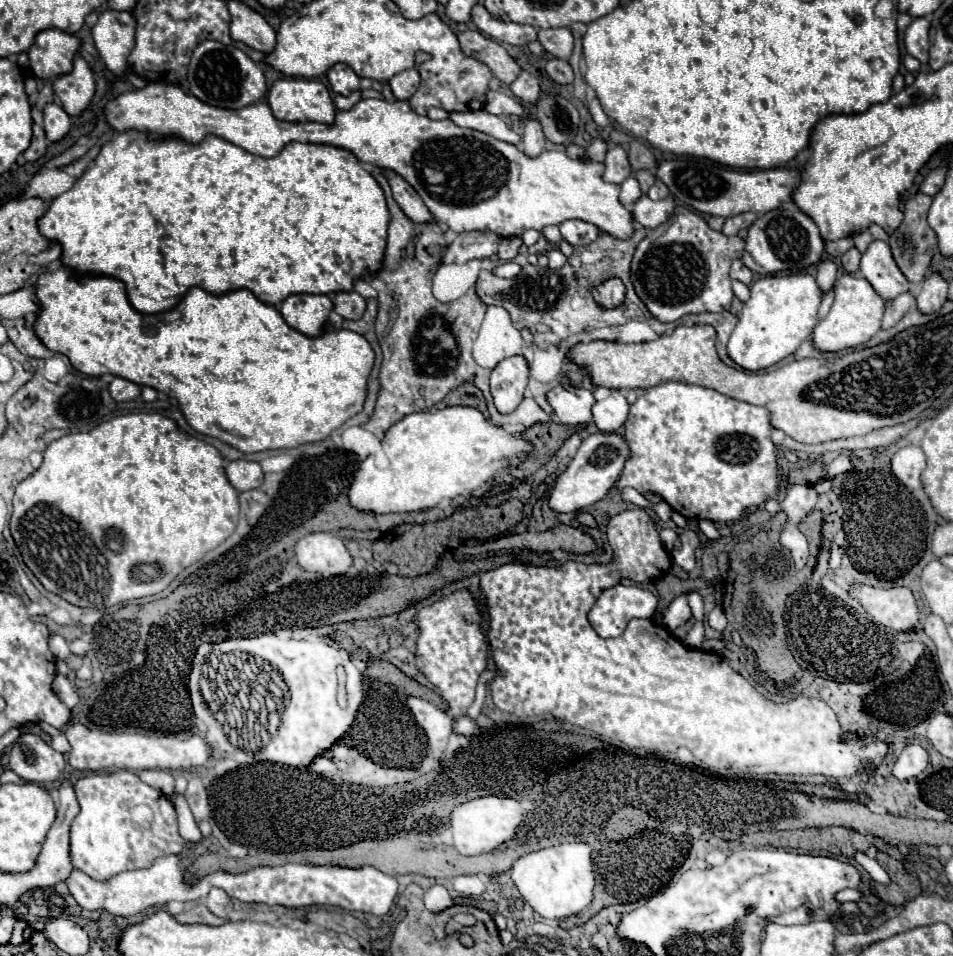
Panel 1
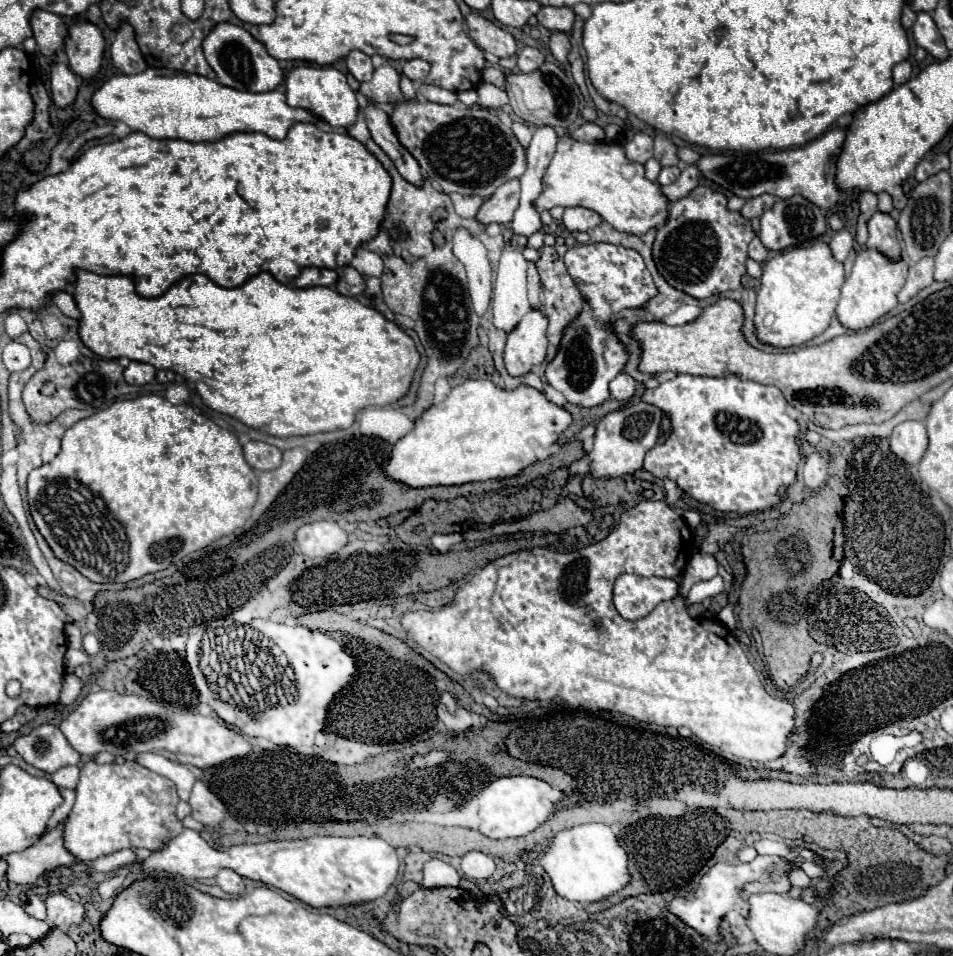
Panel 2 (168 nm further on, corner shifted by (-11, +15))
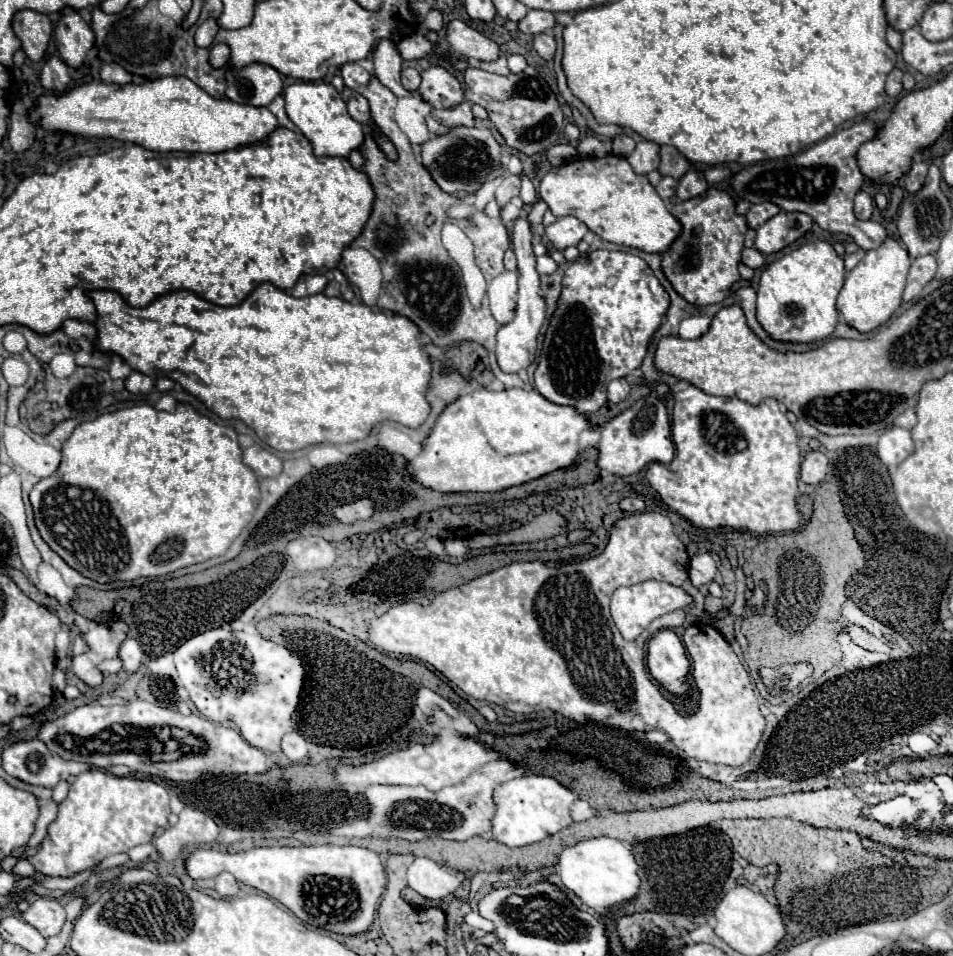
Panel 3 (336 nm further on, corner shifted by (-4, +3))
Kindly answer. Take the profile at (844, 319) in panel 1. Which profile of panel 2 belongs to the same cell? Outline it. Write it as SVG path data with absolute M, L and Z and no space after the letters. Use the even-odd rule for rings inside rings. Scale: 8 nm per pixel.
M861 250L849 278L841 288L841 300L837 306L837 318L841 320L841 324L851 330L861 330L869 328L883 314L891 312L897 306L897 292L905 284L907 270L909 266L903 258L891 260L879 250Z

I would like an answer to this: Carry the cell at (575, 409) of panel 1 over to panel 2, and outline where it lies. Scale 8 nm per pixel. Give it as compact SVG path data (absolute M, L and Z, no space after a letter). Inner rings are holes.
M605 242L577 244L567 250L565 266L589 308L583 308L575 320L567 324L559 350L545 368L545 376L547 382L567 398L567 402L593 408L609 398L609 382L623 372L629 360L629 352L611 328L611 314L643 308L657 294L657 286L639 252L625 246Z

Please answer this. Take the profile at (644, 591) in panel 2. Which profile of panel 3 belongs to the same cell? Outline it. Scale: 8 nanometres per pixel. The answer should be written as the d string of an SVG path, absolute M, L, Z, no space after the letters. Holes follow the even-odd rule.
M650 580L650 582L642 582L642 584L636 584L636 586L628 586L628 588L618 588L614 594L612 594L612 604L610 604L610 612L612 612L612 618L614 618L614 624L616 628L620 630L620 634L626 638L626 640L634 640L642 634L642 630L646 630L646 626L666 614L666 612L672 612L676 608L684 608L692 602L692 598L682 590L682 588L676 588L672 584L666 584L666 582L656 582L656 580Z

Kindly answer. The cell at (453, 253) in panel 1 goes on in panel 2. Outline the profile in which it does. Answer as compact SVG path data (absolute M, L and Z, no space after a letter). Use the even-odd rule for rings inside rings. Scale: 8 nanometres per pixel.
M519 180L503 182L495 194L481 206L477 220L483 224L501 224L507 226L513 218L513 212L519 208Z

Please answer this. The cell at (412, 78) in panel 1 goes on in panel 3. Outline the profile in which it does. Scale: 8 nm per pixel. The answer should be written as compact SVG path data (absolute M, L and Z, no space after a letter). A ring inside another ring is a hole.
M404 68L404 70L402 70L402 86L404 86L406 90L410 90L410 92L416 92L418 86L420 86L420 74L418 74L418 70L414 70L414 68Z

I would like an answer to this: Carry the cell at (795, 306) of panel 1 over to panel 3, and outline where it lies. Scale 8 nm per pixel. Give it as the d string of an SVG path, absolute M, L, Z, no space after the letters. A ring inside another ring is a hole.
M828 242L804 244L768 264L758 282L756 320L778 342L812 344L832 336L838 322L836 296L844 284L844 262Z

